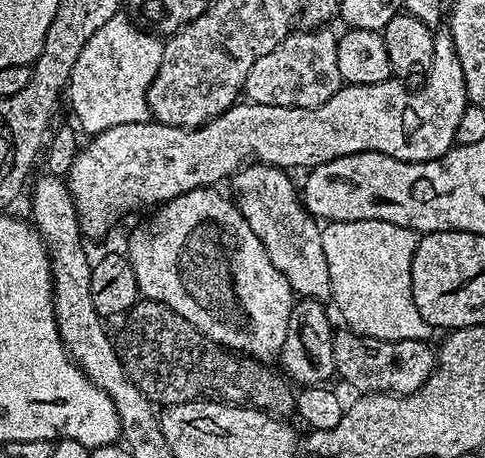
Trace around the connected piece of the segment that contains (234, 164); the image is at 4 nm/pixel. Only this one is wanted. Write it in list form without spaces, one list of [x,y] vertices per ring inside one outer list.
[[[438,30],[434,32],[432,62],[425,69],[425,72],[426,81],[424,81],[418,89],[405,88],[405,86],[402,85],[405,83],[398,78],[391,78],[384,82],[376,82],[375,84],[346,84],[339,92],[332,94],[332,98],[328,98],[328,102],[324,102],[315,108],[289,108],[288,106],[268,106],[267,104],[256,104],[253,102],[237,102],[233,104],[230,109],[224,110],[218,117],[212,118],[207,124],[201,125],[198,128],[181,128],[180,126],[164,125],[158,123],[153,118],[149,118],[142,122],[112,126],[111,129],[106,129],[102,133],[91,135],[88,140],[90,145],[88,145],[87,148],[85,145],[85,147],[79,151],[77,158],[72,162],[70,175],[68,177],[70,193],[74,195],[74,205],[78,211],[78,223],[82,225],[82,231],[87,237],[102,236],[125,212],[134,212],[137,208],[144,207],[145,204],[161,206],[168,200],[175,200],[180,194],[184,194],[188,190],[221,185],[220,182],[225,176],[227,176],[227,178],[233,177],[239,169],[245,165],[249,165],[251,162],[285,170],[293,170],[292,168],[309,170],[329,160],[344,158],[348,154],[356,154],[357,152],[379,152],[380,154],[388,154],[392,158],[400,158],[406,164],[438,160],[449,148],[454,147],[456,126],[460,123],[460,118],[463,116],[468,103],[466,98],[466,83],[464,82],[464,70],[460,70],[460,54],[456,54],[456,46],[452,42],[449,31]]]

